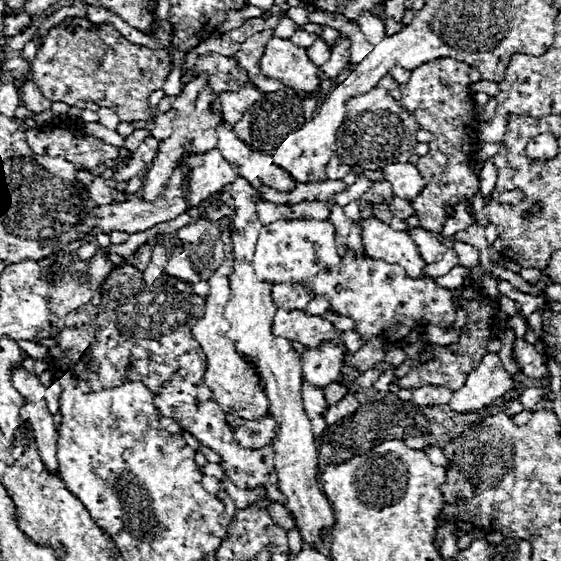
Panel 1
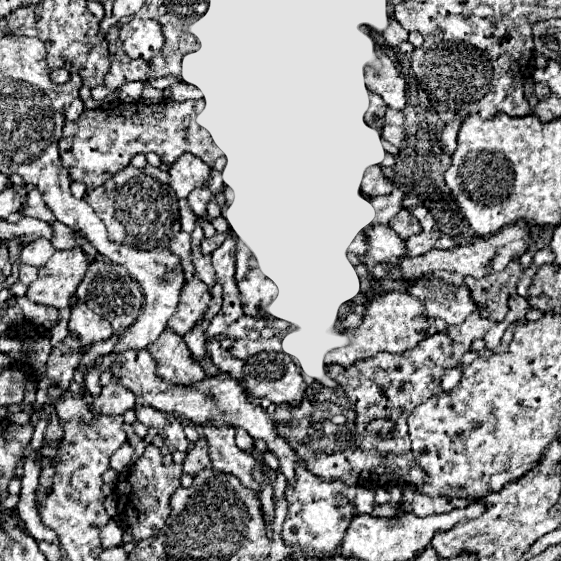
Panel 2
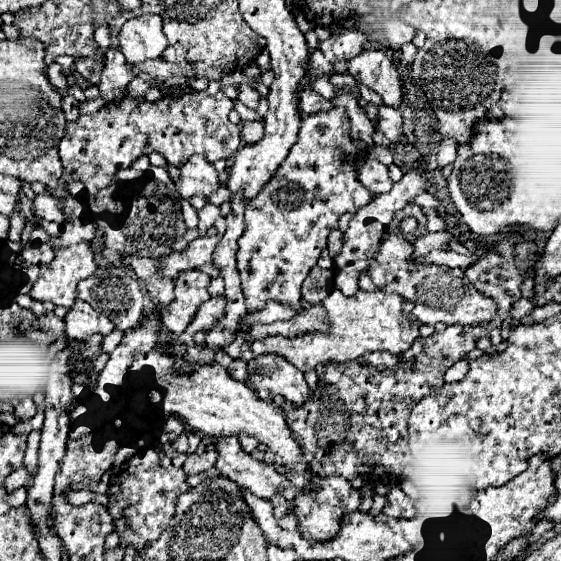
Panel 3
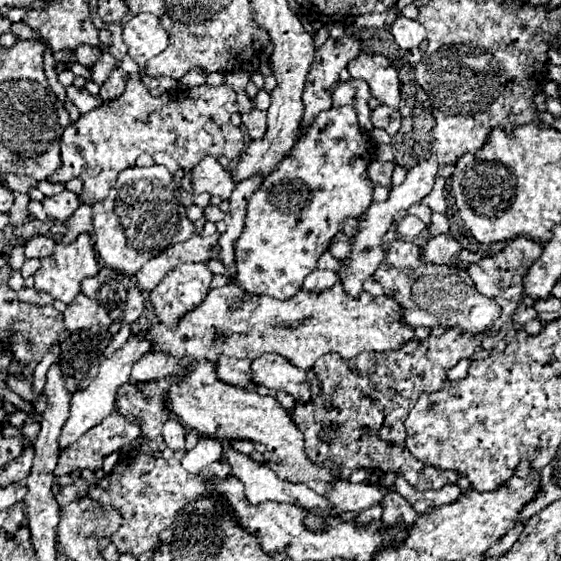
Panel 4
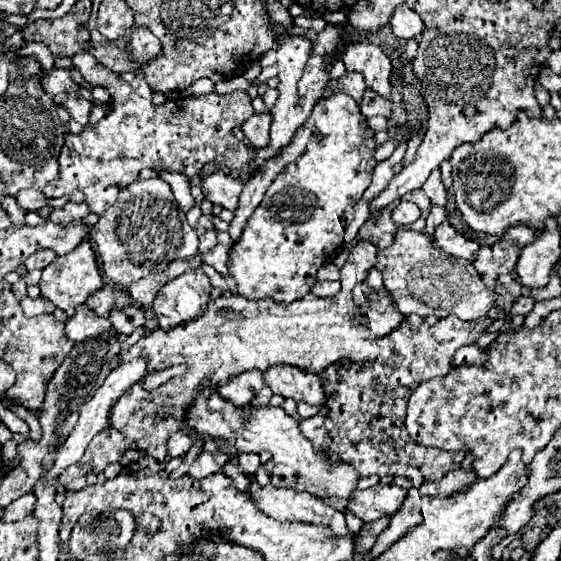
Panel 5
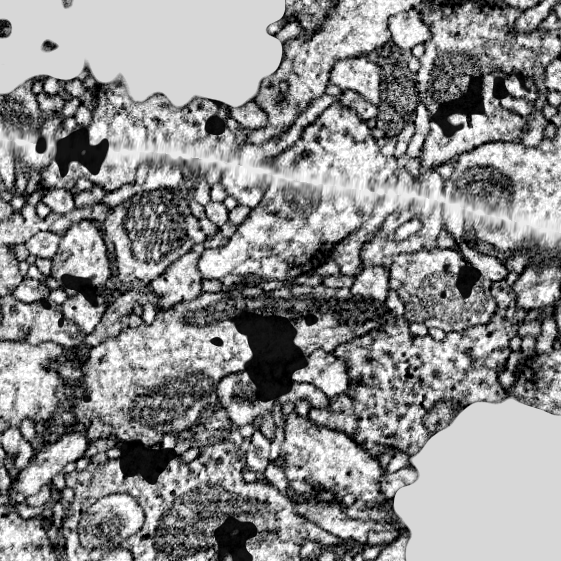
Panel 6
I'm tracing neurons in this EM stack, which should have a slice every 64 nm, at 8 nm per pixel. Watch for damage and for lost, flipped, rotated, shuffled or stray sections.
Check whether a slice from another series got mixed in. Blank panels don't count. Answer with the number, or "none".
none

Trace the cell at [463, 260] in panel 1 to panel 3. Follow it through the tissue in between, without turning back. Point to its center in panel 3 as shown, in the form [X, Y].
[248, 95]

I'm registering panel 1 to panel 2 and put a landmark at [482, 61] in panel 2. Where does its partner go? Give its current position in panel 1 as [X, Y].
[492, 487]

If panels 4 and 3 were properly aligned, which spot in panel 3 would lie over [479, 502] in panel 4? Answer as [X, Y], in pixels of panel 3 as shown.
[482, 499]

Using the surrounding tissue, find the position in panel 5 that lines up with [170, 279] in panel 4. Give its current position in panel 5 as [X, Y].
[173, 291]

